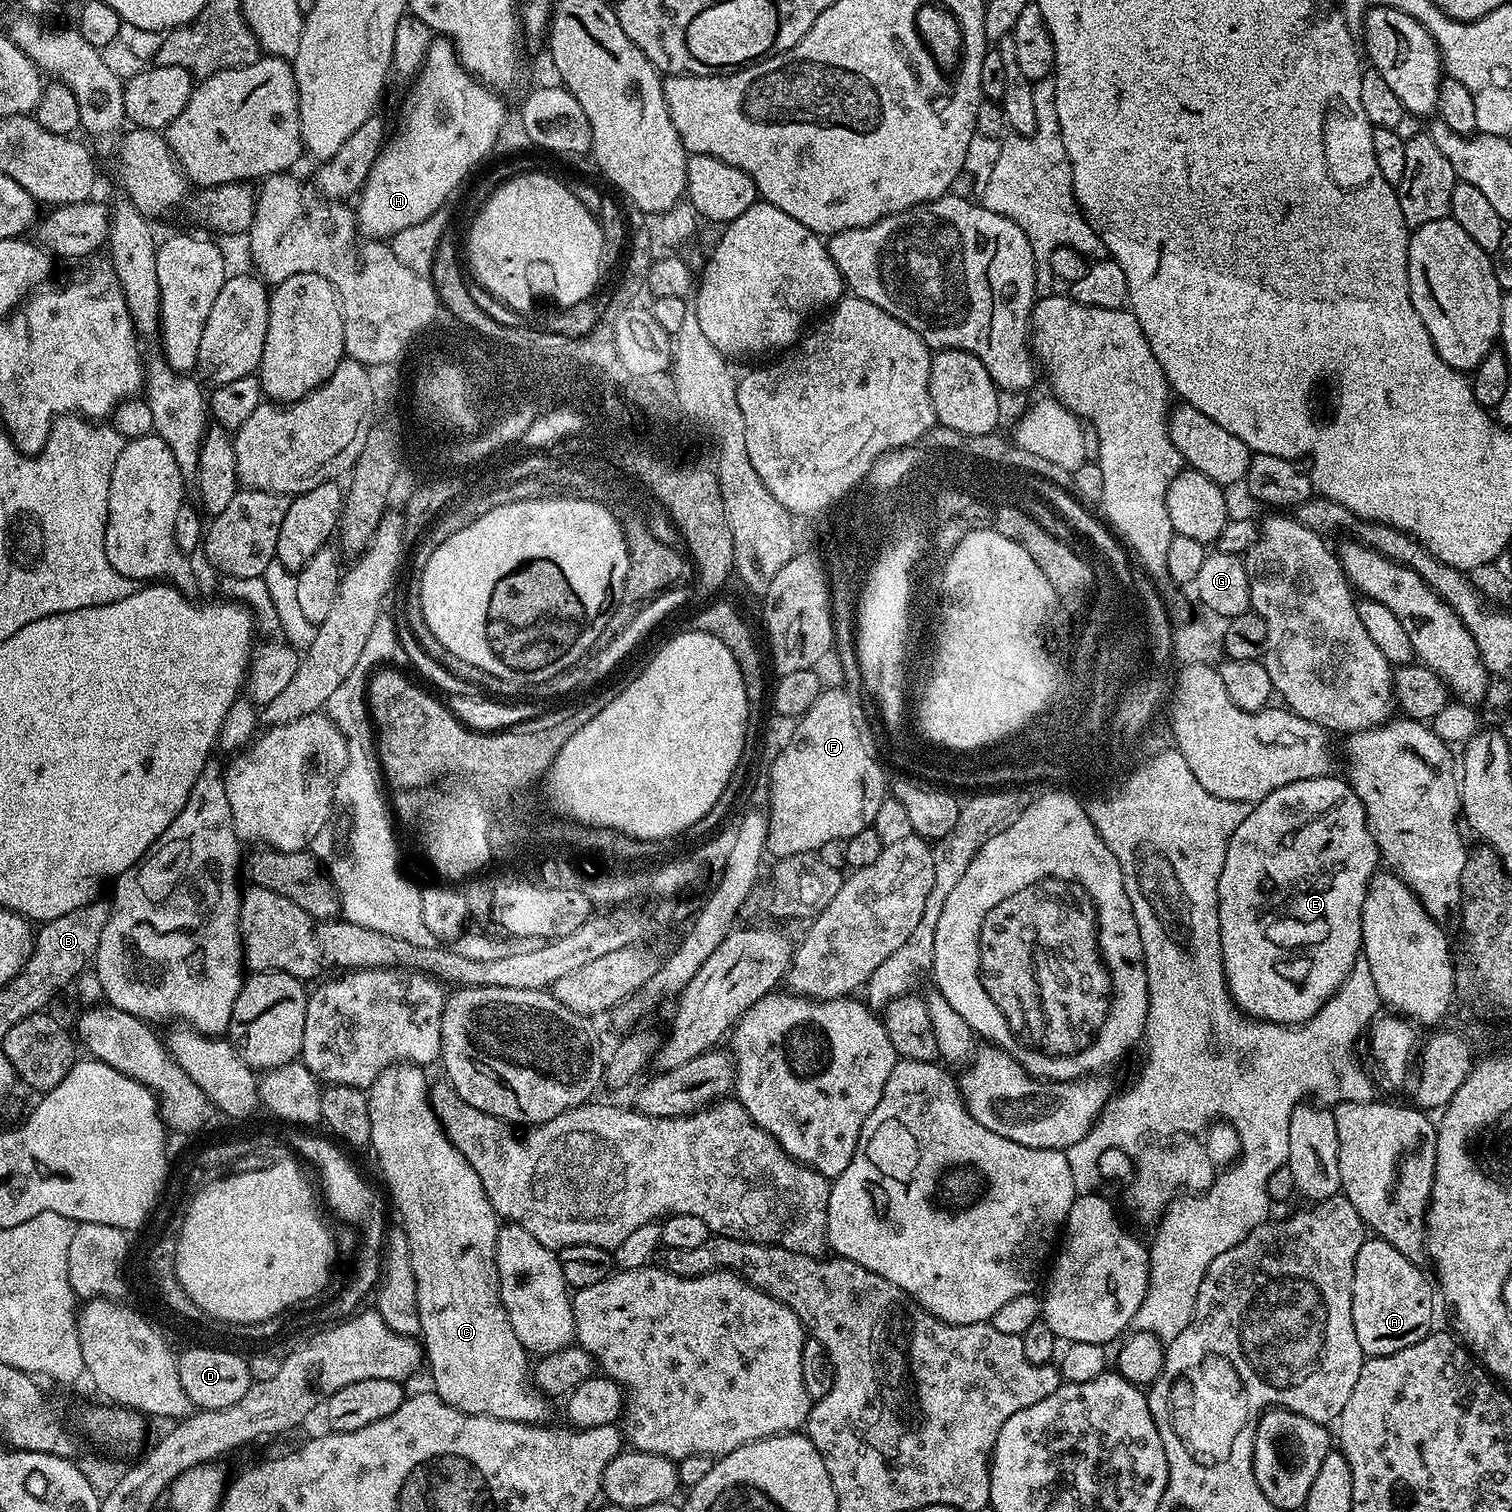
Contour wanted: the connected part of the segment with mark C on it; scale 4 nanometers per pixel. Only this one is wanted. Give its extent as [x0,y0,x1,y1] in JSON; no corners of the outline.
[367,1063,549,1424]

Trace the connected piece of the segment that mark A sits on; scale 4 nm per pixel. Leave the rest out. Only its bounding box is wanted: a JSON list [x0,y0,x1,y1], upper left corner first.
[1352,1238,1434,1357]

